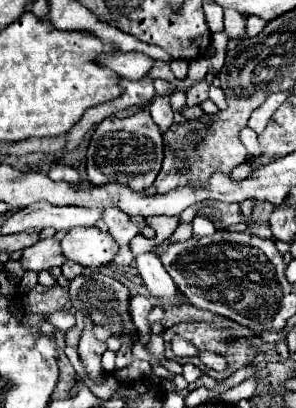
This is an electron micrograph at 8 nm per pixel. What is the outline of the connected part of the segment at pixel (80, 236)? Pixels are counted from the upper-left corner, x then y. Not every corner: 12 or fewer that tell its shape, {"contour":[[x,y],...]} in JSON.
{"contour":[[97,227],[61,239],[65,261],[87,269],[111,263],[117,241]]}

